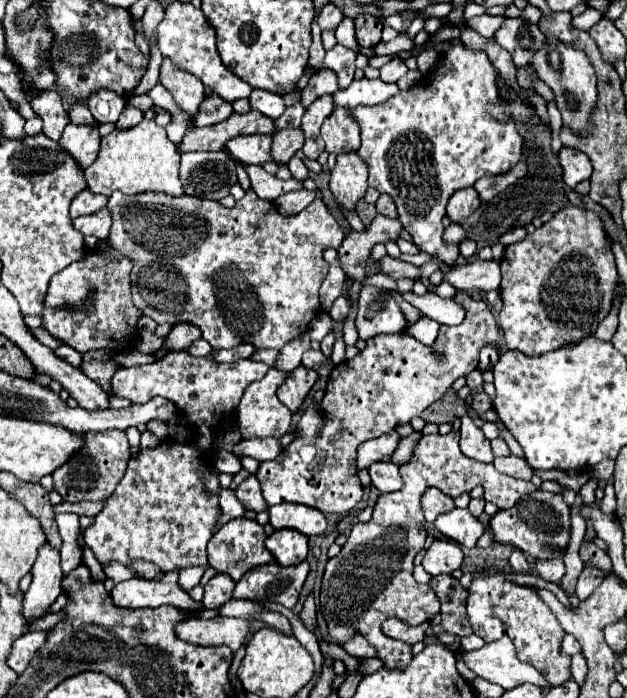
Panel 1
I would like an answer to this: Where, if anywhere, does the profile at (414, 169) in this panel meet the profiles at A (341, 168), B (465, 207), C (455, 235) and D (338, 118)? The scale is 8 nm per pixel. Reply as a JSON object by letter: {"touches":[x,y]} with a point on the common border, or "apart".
{"A":{"touches":[367,166]},"B":{"touches":[454,193]},"C":{"touches":[447,241]},"D":{"touches":[359,128]}}

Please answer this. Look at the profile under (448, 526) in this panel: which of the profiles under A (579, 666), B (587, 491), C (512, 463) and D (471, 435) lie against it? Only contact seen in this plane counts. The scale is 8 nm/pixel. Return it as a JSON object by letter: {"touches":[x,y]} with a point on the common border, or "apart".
{"A":"apart","B":"apart","C":"apart","D":"apart"}

